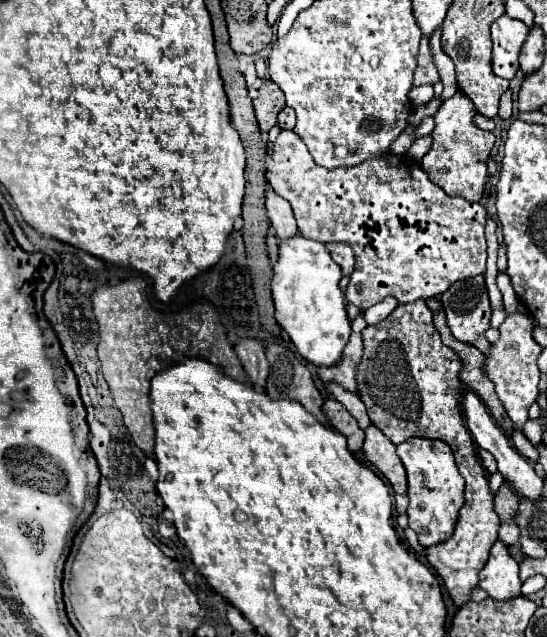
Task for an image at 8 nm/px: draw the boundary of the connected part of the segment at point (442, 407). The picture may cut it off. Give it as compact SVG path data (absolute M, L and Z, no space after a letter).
M424 300L400 304L384 322L362 330L364 354L356 366L358 396L366 404L368 418L394 444L408 438L436 438L452 448L456 466L466 480L466 502L460 510L452 536L426 550L426 560L440 574L452 602L460 608L478 586L478 572L488 558L492 542L498 540L500 520L492 510L494 496L488 488L488 474L482 468L472 436L464 426L460 408L462 382L458 380L460 358L440 342L432 326L432 312Z

